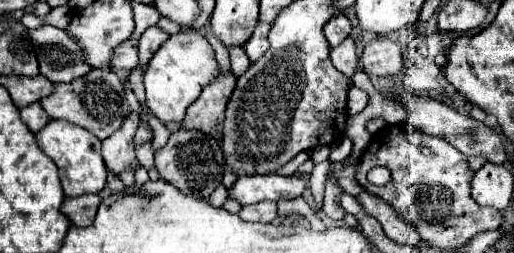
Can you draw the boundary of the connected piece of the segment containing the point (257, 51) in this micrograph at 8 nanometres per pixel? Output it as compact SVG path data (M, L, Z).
M259 21L257 27L255 27L253 37L245 43L245 53L247 53L247 57L249 57L251 63L257 61L257 59L269 49L269 41L267 41L267 33L269 33L269 29L271 29L269 23Z

